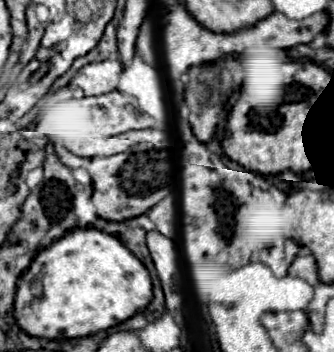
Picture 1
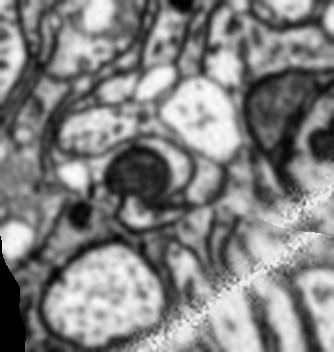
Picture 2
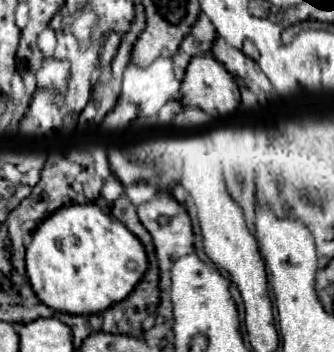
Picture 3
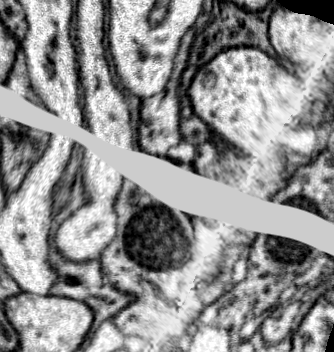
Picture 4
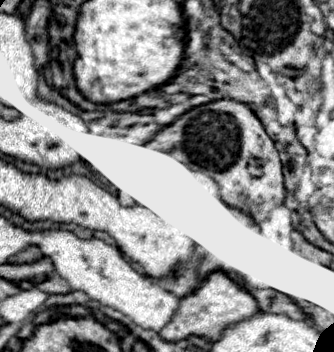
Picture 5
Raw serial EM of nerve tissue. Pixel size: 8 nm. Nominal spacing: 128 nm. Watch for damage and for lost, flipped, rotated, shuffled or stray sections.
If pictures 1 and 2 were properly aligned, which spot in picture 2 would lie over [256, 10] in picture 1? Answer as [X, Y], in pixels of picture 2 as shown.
[314, 27]

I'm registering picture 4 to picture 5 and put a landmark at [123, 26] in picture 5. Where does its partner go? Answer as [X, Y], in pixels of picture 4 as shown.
[256, 91]

